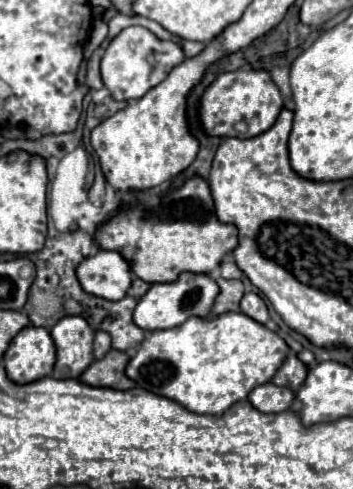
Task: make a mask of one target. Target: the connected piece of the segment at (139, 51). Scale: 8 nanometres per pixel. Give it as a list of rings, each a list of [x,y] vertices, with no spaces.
[[[132,25],[122,29],[106,47],[100,63],[102,71],[102,81],[110,95],[116,101],[130,101],[130,99],[140,99],[144,97],[152,87],[162,83],[168,73],[184,61],[184,51],[178,43],[172,41],[160,41],[154,33],[150,33],[144,27]]]

